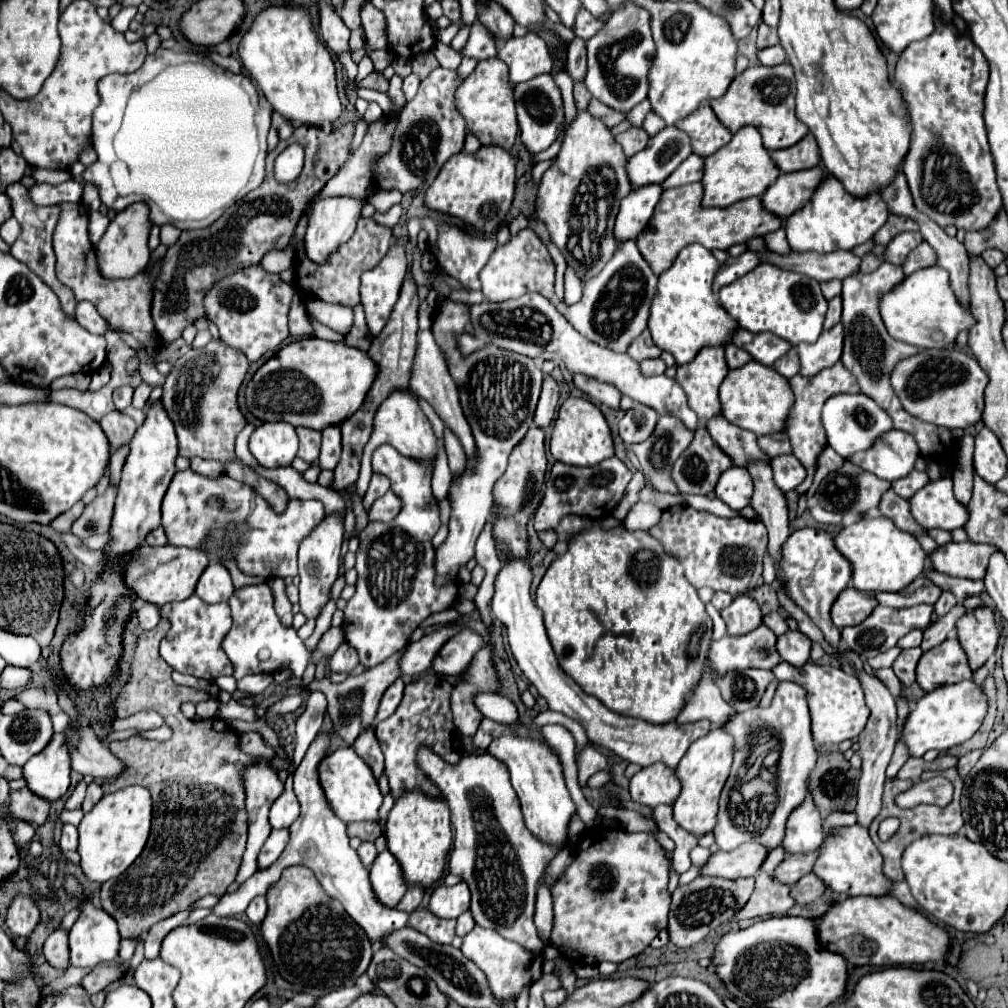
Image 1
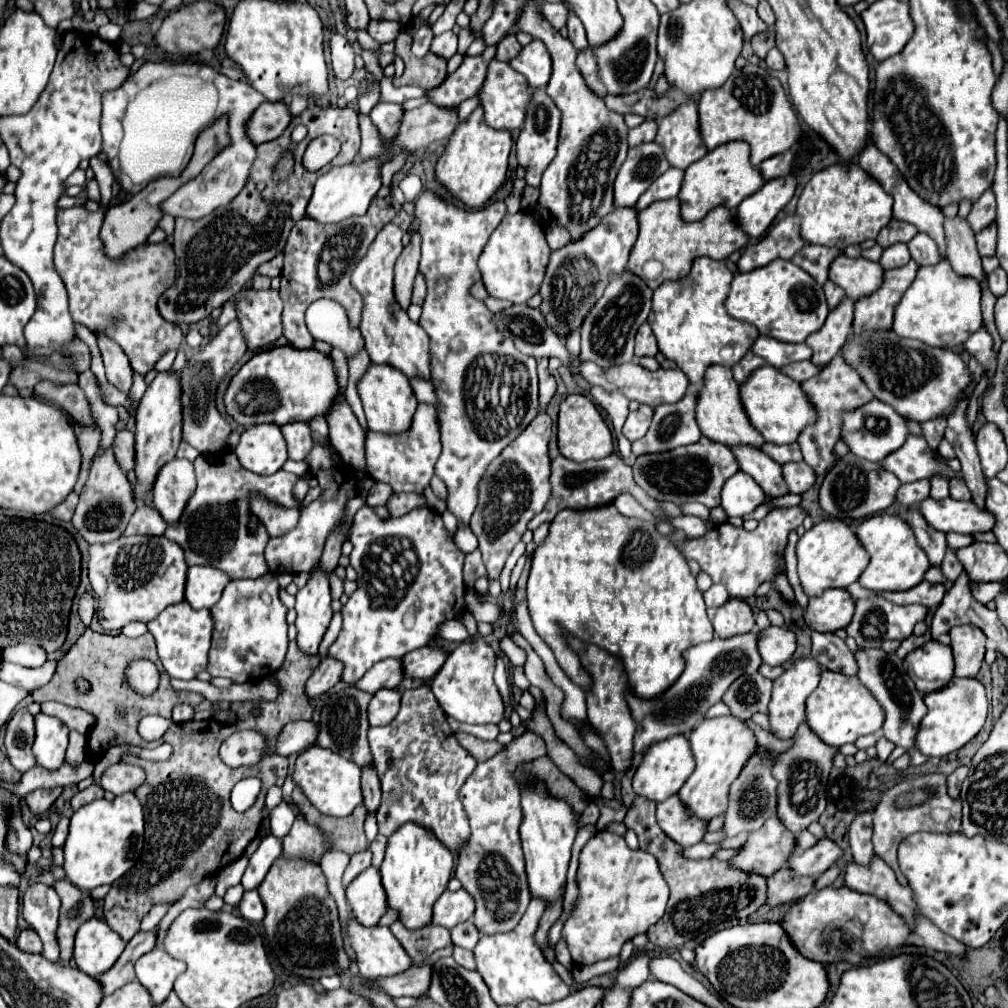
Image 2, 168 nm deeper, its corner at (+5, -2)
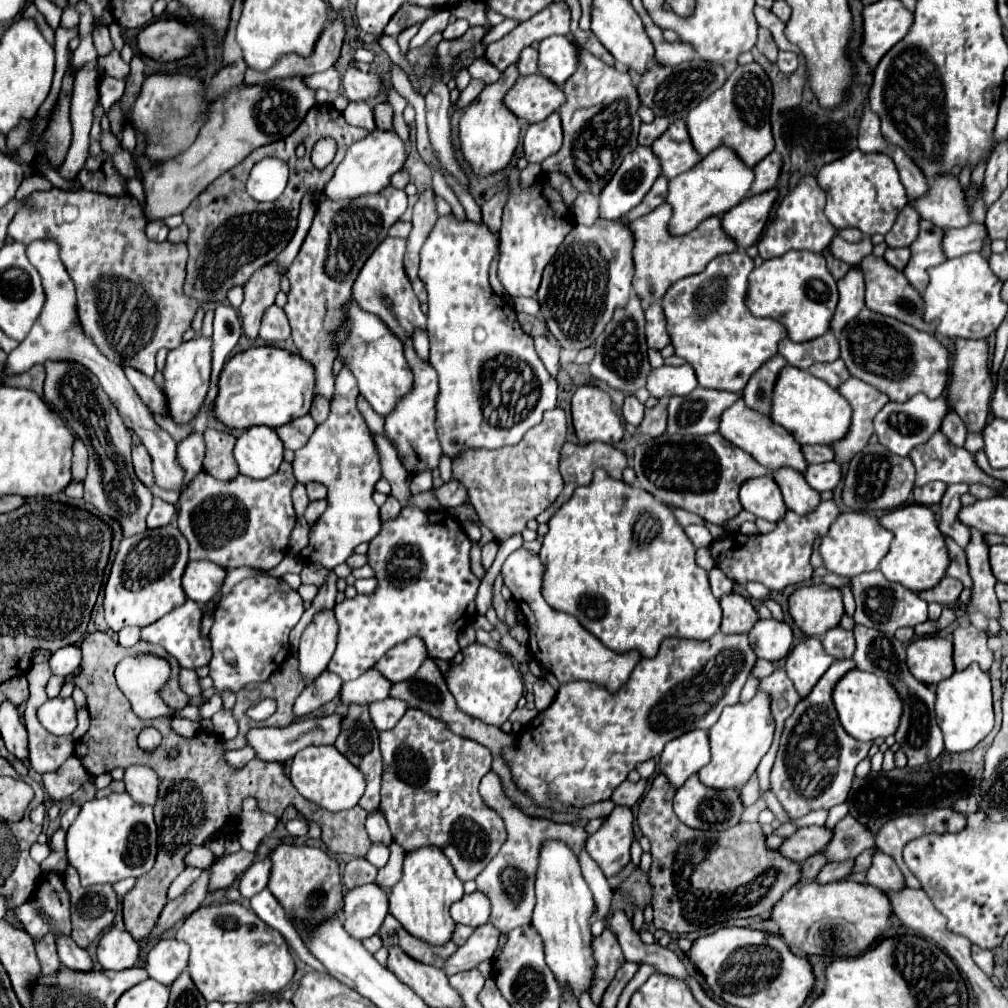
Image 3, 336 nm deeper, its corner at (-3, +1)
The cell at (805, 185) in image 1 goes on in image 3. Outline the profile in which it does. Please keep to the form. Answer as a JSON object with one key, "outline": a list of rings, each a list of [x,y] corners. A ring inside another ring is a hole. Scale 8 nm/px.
{"outline":[[[768,190],[768,194],[764,192],[758,196],[748,196],[736,208],[722,214],[722,228],[734,240],[736,248],[748,248],[758,242],[776,196],[776,190]]]}

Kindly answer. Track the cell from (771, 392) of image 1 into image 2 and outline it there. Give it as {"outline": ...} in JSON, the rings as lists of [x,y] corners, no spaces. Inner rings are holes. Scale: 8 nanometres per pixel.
{"outline":[[[762,365],[748,375],[748,379],[740,385],[740,399],[750,425],[764,437],[764,441],[776,445],[794,443],[804,425],[812,423],[816,415],[804,391],[800,389],[800,383],[788,379],[780,369],[774,369],[772,365]]]}

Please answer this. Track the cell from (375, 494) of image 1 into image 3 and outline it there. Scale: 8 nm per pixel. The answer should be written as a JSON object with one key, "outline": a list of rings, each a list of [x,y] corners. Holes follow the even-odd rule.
{"outline":[[[390,496],[388,500],[386,500],[386,504],[380,508],[380,516],[382,516],[382,520],[392,520],[392,518],[396,518],[398,514],[400,514],[400,502],[394,498],[394,496]]]}

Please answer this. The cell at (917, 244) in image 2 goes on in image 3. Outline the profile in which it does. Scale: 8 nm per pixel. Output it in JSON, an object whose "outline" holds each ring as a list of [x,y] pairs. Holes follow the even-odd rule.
{"outline":[[[970,222],[964,228],[950,228],[944,236],[944,252],[948,258],[964,256],[970,252],[980,252],[988,238],[986,224]]]}

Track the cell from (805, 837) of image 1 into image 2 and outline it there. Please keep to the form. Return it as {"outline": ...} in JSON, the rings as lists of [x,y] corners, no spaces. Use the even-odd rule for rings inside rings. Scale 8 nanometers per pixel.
{"outline":[[[804,723],[800,725],[800,731],[796,733],[796,743],[790,751],[780,753],[774,765],[774,777],[778,779],[778,819],[784,823],[788,831],[794,835],[808,829],[810,823],[818,821],[820,815],[826,809],[826,795],[824,787],[828,781],[828,773],[832,767],[832,755],[836,749],[828,747],[826,743],[820,743]]]}

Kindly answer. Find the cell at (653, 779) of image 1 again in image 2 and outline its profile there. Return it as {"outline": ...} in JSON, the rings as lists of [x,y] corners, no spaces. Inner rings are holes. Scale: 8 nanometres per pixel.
{"outline":[[[674,735],[674,737],[664,739],[650,747],[650,751],[646,753],[640,767],[634,773],[632,789],[636,795],[646,797],[650,801],[656,801],[656,803],[666,801],[668,797],[676,795],[680,791],[680,787],[684,785],[684,781],[690,777],[692,771],[694,771],[694,759],[692,759],[692,751],[688,747],[688,739],[684,735]]]}

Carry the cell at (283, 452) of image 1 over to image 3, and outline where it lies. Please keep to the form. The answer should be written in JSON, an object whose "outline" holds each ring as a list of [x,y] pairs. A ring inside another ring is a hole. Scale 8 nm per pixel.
{"outline":[[[254,426],[244,430],[236,440],[234,458],[240,472],[250,478],[272,476],[284,460],[284,446],[280,444],[276,432],[268,426]]]}

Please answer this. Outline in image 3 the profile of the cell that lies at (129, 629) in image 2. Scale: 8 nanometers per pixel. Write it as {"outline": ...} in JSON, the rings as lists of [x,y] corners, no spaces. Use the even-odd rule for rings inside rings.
{"outline":[[[124,628],[124,630],[118,634],[118,642],[120,642],[120,646],[124,646],[124,648],[134,646],[138,640],[140,640],[140,628]]]}

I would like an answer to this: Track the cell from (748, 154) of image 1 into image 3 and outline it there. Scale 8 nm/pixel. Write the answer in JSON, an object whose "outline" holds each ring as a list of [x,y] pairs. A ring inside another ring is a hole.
{"outline":[[[716,148],[708,156],[704,156],[692,170],[672,178],[668,182],[666,202],[672,206],[672,218],[668,222],[668,232],[674,236],[682,236],[692,232],[702,220],[710,216],[720,216],[740,204],[754,180],[754,172],[744,168],[728,148]]]}

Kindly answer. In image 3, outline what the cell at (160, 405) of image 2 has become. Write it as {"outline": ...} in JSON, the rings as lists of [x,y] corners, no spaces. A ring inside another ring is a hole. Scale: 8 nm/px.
{"outline":[[[196,336],[168,352],[166,368],[164,368],[164,392],[168,398],[170,418],[176,424],[188,424],[198,414],[210,386],[210,372],[212,372],[212,340],[210,338]]]}

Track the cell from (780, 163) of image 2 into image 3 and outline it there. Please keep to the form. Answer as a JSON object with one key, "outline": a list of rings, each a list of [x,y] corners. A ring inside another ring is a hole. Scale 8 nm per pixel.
{"outline":[[[776,152],[768,154],[764,160],[760,160],[752,170],[754,170],[754,182],[752,182],[752,188],[750,192],[752,194],[762,194],[762,192],[768,192],[776,186],[778,182],[778,174],[780,174],[780,156],[776,156]]]}

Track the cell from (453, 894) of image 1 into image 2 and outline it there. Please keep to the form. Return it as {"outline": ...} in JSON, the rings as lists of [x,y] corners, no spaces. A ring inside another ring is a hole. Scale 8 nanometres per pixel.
{"outline":[[[444,891],[438,901],[434,903],[432,923],[442,925],[446,929],[452,929],[454,925],[468,921],[474,911],[474,899],[468,895],[468,891]]]}

